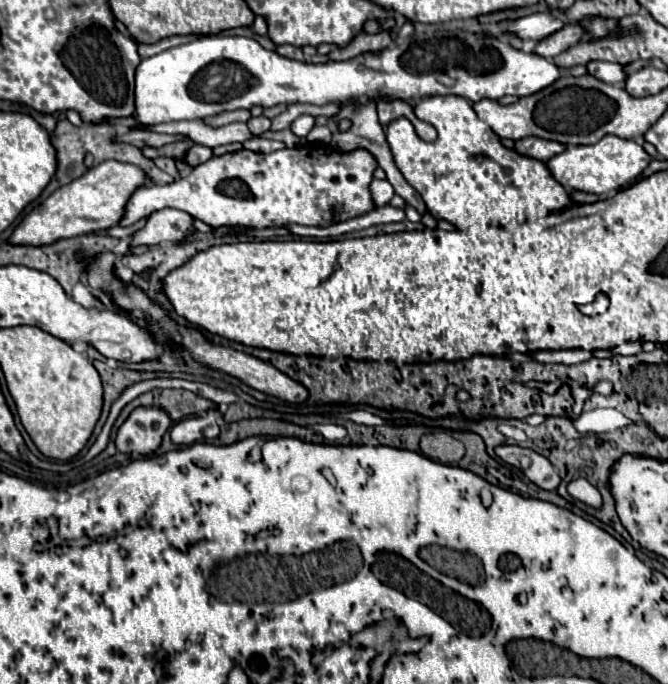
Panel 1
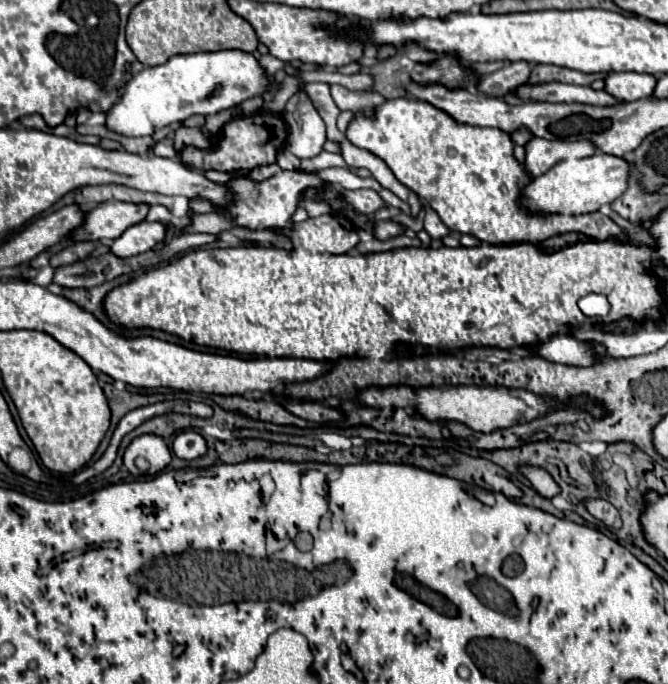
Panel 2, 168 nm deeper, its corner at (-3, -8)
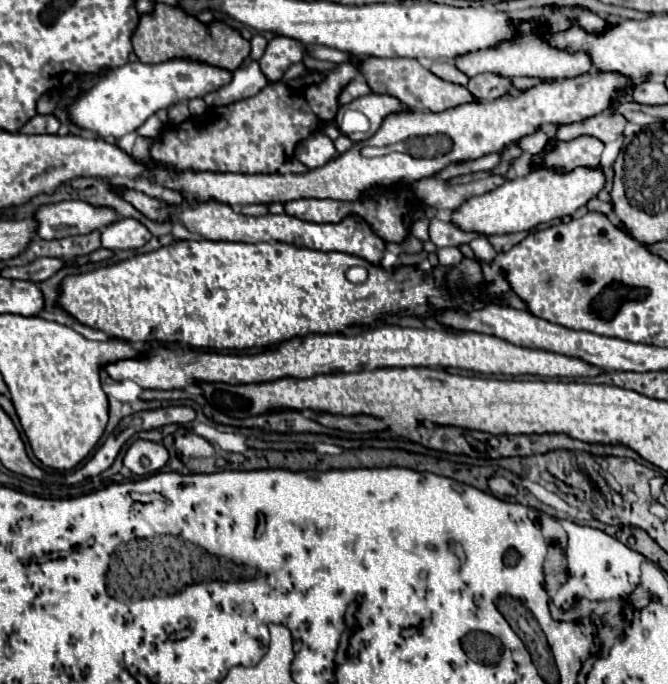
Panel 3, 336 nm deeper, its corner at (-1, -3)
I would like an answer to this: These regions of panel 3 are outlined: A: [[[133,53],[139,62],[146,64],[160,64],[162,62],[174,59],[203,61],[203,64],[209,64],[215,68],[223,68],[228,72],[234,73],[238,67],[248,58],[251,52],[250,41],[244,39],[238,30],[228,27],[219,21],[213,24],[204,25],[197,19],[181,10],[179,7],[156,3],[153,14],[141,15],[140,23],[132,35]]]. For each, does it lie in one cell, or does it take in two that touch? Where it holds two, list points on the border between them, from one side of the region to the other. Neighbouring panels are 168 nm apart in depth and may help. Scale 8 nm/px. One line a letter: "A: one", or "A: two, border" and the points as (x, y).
A: one

